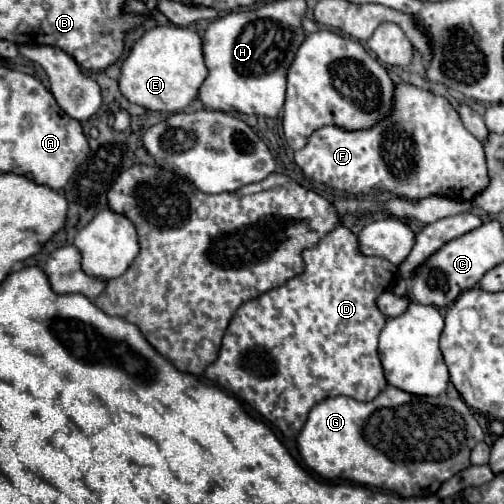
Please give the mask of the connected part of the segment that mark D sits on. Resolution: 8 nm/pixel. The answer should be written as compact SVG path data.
M337 226L315 246L303 250L303 262L303 274L245 302L235 312L225 330L217 360L205 368L209 382L247 402L289 438L301 432L309 410L317 402L339 394L367 402L387 386L377 356L377 338L387 318L375 308L375 296L389 290L399 272L389 260L359 256L355 252L355 234L343 226Z

